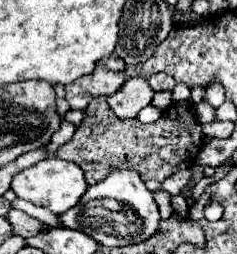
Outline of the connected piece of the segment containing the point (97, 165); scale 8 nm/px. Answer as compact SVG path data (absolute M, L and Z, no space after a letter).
M106 96L94 98L86 110L84 110L84 120L74 132L72 140L66 142L56 150L56 156L60 160L70 160L78 164L86 174L88 186L102 182L112 170L124 168L124 170L134 170L142 178L142 182L152 190L160 190L162 182L172 176L176 170L190 168L202 148L204 134L202 126L198 124L194 112L192 112L192 102L176 102L172 104L156 122L152 124L142 124L138 120L118 120L114 112L110 110Z

